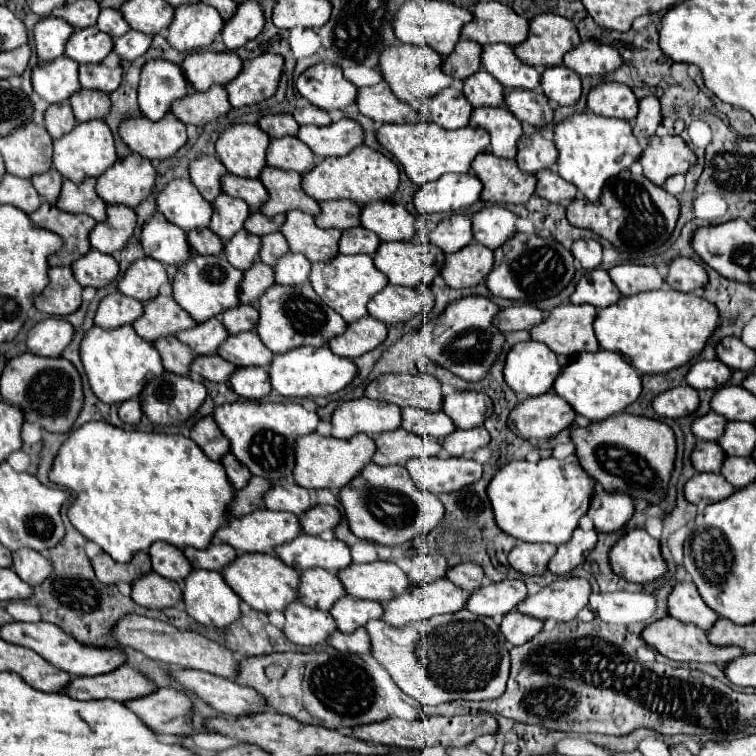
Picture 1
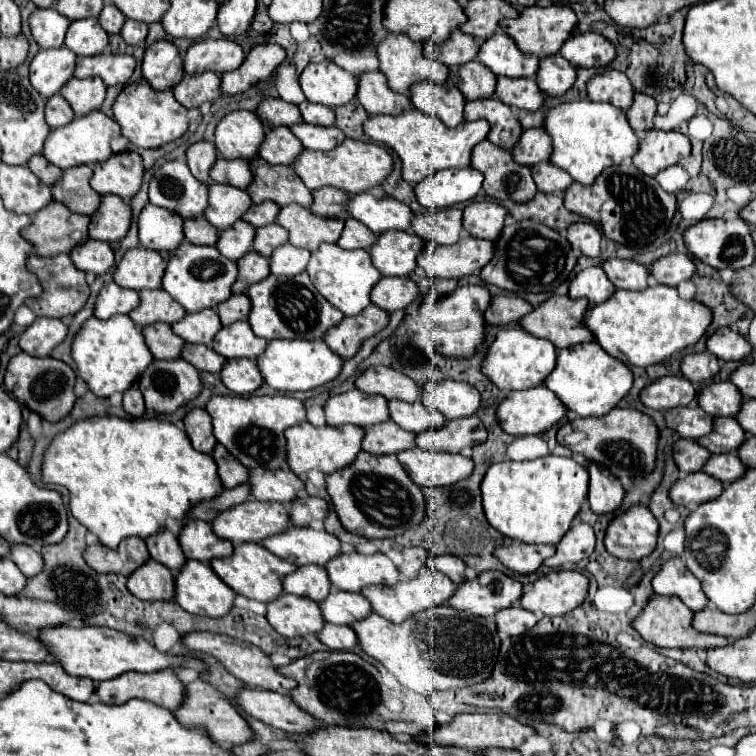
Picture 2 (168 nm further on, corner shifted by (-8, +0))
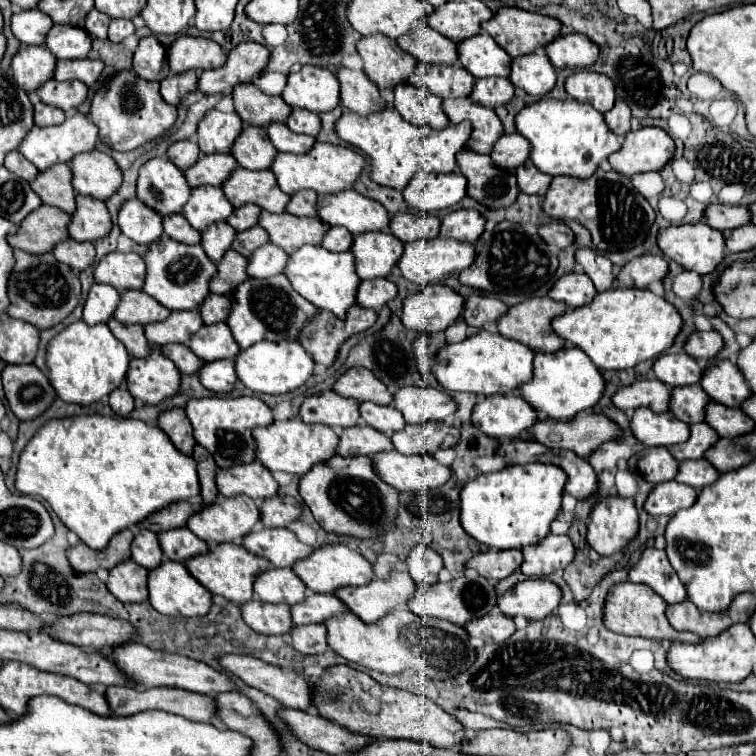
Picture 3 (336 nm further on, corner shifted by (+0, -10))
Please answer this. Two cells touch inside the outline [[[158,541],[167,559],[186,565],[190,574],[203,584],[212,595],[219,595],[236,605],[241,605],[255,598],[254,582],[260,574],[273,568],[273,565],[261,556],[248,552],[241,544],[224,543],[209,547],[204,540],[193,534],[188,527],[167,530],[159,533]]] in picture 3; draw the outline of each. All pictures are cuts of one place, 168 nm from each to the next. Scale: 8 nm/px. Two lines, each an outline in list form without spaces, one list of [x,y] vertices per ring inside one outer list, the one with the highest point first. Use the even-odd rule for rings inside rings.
[[[188,527],[159,533],[158,541],[167,559],[185,564],[186,561],[209,552],[209,546]]]
[[[224,543],[215,547],[209,547],[209,552],[191,558],[185,563],[190,574],[203,584],[212,595],[219,595],[236,605],[241,605],[255,598],[254,582],[260,574],[273,568],[273,565],[261,556],[255,556],[248,552],[241,544]]]

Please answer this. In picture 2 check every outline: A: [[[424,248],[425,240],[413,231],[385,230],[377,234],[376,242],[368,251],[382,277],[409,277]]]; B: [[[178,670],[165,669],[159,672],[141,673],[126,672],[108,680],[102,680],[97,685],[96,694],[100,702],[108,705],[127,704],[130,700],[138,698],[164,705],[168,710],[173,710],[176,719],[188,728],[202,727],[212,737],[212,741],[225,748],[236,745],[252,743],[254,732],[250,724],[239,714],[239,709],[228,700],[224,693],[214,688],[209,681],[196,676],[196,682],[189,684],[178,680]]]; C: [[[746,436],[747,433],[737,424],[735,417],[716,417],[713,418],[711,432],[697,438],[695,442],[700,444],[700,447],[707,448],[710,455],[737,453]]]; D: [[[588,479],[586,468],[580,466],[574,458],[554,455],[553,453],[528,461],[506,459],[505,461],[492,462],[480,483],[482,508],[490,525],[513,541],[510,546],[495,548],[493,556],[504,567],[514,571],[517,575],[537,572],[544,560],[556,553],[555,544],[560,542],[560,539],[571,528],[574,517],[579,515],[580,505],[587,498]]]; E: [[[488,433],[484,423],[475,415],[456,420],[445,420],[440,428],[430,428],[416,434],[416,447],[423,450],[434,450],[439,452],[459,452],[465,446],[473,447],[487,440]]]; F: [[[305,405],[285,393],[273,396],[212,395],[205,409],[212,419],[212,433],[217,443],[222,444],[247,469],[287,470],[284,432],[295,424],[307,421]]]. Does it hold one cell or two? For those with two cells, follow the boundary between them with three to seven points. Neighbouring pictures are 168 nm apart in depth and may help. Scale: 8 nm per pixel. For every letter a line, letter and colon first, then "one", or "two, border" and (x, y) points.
A: one
B: two, border (185, 682), (185, 698), (182, 705), (174, 711)
C: one
D: two, border (513, 541), (550, 543), (554, 545)
E: one
F: one

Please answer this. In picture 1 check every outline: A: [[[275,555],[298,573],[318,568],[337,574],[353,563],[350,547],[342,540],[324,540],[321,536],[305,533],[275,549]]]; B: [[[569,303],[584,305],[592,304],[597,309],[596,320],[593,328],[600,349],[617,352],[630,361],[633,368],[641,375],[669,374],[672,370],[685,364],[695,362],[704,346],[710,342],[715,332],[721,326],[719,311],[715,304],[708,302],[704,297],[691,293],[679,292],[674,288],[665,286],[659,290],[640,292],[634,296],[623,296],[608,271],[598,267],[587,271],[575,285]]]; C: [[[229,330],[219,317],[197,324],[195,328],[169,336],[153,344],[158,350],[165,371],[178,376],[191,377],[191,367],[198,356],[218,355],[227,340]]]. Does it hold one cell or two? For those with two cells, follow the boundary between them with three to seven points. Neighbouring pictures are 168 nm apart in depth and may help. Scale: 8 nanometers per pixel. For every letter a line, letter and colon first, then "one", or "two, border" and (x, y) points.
A: one
B: two, border (623, 297), (606, 307), (597, 309)
C: two, border (175, 335), (186, 344), (195, 355)

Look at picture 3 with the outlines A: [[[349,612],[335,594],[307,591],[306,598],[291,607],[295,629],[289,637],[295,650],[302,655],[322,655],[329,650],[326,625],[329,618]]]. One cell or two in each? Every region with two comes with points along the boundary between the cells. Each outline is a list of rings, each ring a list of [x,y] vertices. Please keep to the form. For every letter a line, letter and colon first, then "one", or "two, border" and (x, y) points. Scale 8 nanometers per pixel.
A: two, border (322, 624), (313, 622), (295, 625)

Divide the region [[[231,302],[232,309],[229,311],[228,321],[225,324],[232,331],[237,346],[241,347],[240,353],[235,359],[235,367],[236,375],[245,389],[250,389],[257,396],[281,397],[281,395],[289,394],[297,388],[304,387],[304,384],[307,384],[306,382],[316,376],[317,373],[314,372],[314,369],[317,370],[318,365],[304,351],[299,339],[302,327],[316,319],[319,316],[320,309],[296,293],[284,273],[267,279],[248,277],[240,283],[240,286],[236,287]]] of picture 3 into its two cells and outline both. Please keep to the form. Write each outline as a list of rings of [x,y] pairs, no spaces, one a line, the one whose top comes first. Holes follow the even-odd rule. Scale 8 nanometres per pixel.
[[[278,274],[273,278],[256,279],[248,277],[236,287],[231,297],[232,309],[228,321],[232,335],[241,349],[248,349],[257,342],[297,342],[302,327],[319,316],[320,309],[293,290],[288,277]]]
[[[257,342],[248,349],[240,349],[235,359],[236,375],[245,386],[255,395],[272,395],[281,397],[297,388],[304,387],[317,373],[318,365],[304,351],[300,342]]]

